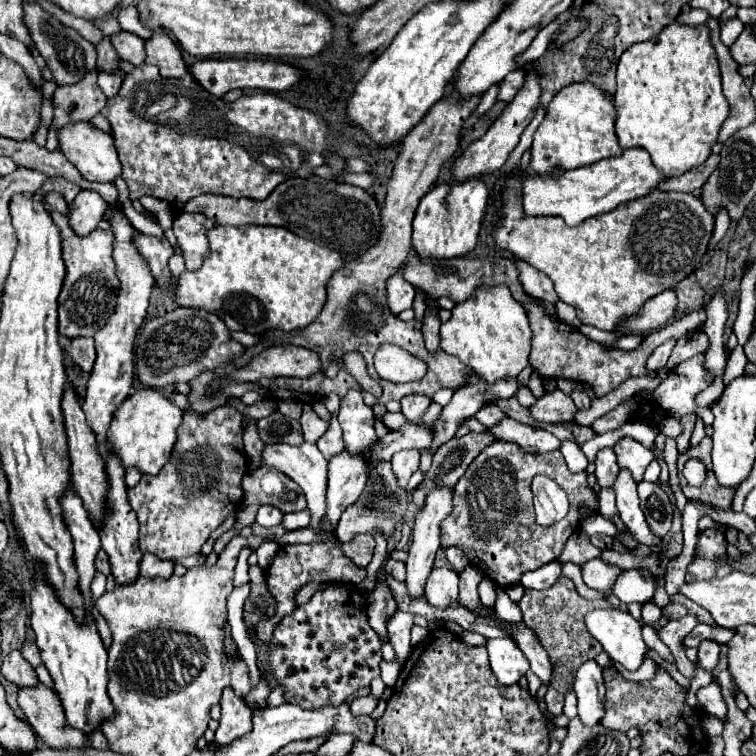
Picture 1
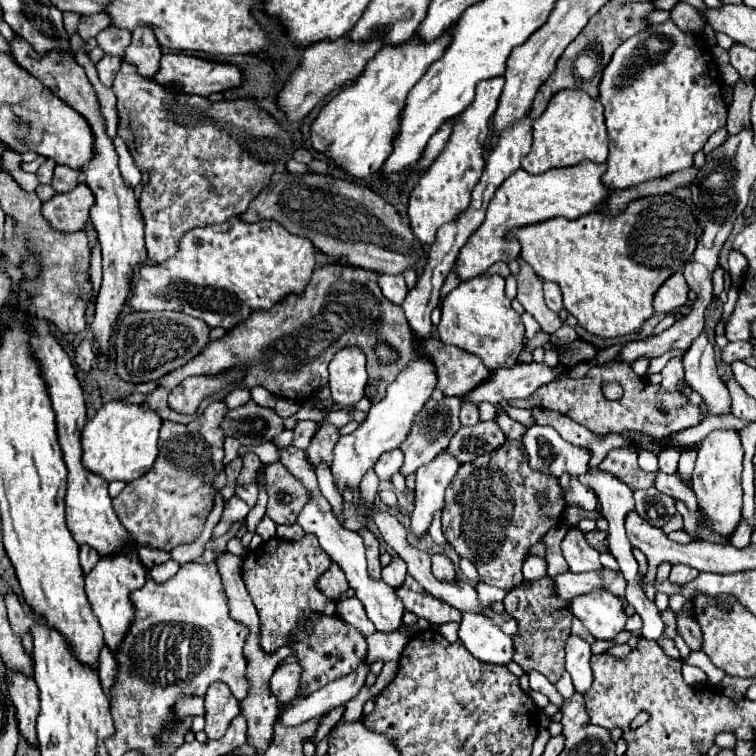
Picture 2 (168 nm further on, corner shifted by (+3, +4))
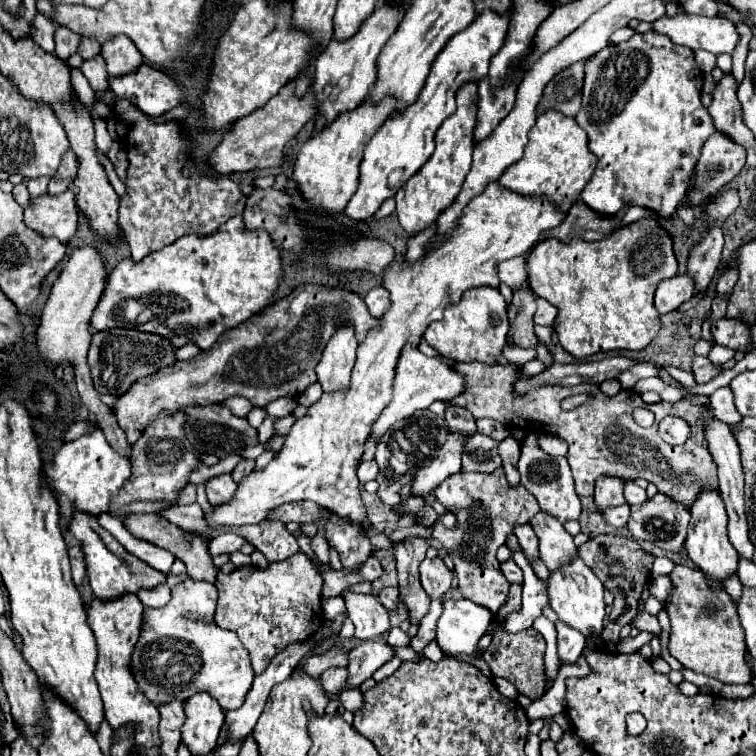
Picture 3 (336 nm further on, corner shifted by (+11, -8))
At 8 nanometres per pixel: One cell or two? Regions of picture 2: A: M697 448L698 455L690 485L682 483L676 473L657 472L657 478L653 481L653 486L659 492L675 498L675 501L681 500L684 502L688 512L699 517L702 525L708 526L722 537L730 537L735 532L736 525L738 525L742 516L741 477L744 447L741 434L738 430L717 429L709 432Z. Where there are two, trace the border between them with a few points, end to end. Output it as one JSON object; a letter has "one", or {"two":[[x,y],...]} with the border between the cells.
{"A":{"two":[[690,484],[700,510],[700,518]]}}

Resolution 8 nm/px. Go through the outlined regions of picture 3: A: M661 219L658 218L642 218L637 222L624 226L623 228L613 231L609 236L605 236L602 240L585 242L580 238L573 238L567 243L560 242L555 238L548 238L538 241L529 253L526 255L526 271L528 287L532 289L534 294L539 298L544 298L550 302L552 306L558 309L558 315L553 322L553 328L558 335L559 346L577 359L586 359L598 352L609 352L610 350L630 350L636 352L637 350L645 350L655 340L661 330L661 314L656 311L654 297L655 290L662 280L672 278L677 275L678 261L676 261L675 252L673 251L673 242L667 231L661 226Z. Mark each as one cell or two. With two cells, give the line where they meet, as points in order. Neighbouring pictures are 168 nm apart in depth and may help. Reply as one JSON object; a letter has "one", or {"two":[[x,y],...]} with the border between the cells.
{"A":"one"}

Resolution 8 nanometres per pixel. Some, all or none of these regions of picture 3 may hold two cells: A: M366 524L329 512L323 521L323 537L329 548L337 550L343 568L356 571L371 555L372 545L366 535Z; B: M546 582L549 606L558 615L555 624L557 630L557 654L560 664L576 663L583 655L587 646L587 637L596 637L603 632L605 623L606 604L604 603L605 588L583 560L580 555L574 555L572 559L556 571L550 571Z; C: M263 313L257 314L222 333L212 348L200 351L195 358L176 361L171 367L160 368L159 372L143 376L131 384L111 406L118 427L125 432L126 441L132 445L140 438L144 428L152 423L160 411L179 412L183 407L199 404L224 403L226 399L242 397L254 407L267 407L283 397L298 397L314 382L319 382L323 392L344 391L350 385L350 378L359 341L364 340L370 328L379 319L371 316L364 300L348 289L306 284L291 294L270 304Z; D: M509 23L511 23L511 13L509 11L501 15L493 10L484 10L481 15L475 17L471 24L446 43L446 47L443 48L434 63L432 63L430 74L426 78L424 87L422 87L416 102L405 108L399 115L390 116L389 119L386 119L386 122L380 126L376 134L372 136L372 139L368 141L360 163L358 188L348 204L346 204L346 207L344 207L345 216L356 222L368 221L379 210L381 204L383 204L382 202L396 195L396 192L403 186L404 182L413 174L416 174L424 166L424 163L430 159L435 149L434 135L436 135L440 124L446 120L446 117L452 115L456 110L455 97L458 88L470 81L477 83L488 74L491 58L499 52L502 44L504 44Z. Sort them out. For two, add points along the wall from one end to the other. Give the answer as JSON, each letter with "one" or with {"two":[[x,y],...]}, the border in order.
{"A":"one","B":{"two":[[558,619],[570,624],[586,637]]},"C":{"two":[[358,341],[348,323],[340,325],[325,343],[315,365],[317,380]]},"D":"one"}

